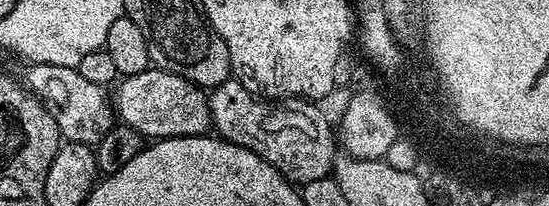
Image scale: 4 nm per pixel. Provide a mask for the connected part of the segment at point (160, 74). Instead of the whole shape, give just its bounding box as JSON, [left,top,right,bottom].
[113,66,212,138]

